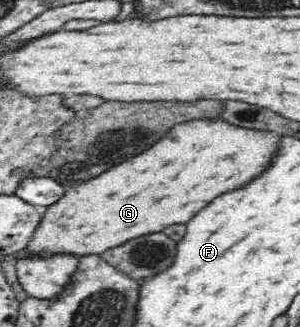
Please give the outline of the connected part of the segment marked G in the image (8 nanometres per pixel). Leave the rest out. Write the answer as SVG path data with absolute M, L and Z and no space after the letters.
M189 121L189 123L181 123L181 125L173 127L173 131L169 131L169 135L165 139L157 141L151 149L146 148L144 152L141 152L141 155L132 156L129 158L129 161L125 160L109 168L109 171L101 172L101 175L85 183L71 187L62 199L59 199L59 201L46 208L42 208L42 219L33 236L29 239L29 243L27 243L27 253L30 255L27 259L51 259L64 257L65 255L81 259L89 257L89 255L101 255L107 250L112 250L114 247L123 246L125 242L131 242L132 239L144 238L145 235L164 232L165 227L169 227L169 225L187 223L203 207L207 207L209 203L212 203L217 195L221 195L225 191L231 191L233 187L241 187L242 184L249 183L249 179L253 179L255 175L259 175L265 169L265 165L269 164L270 156L274 153L273 147L277 147L277 139L278 135L277 137L271 137L271 133L253 131L253 129L239 129L239 127L233 127L233 125L225 123L225 121Z

